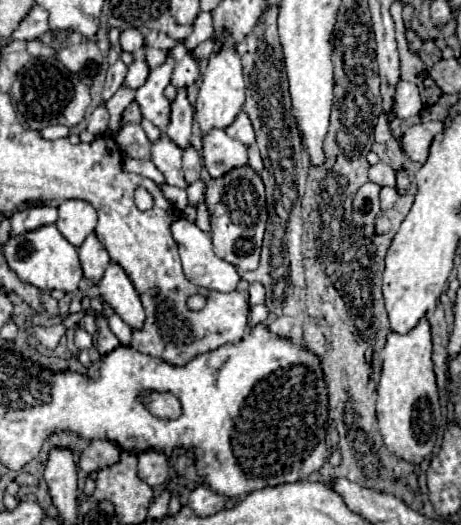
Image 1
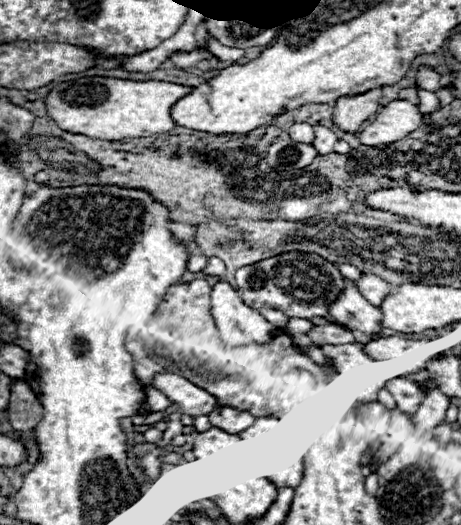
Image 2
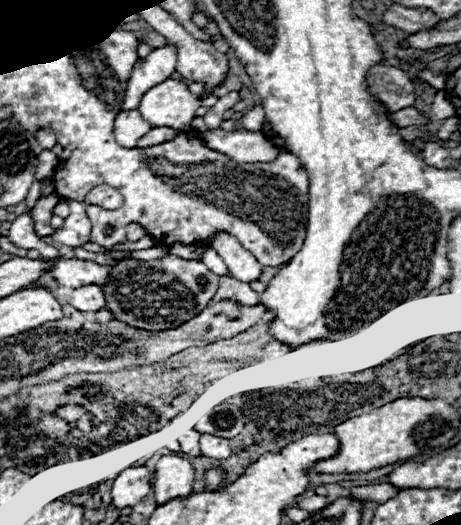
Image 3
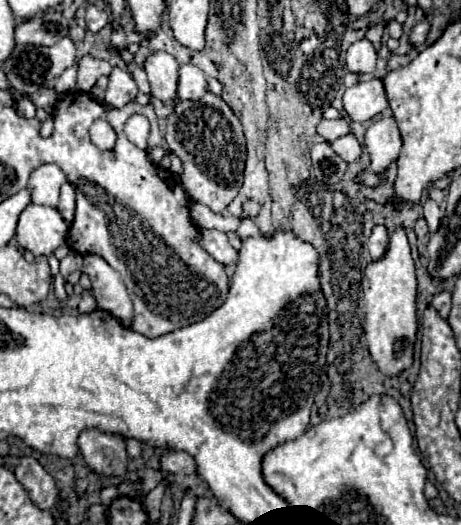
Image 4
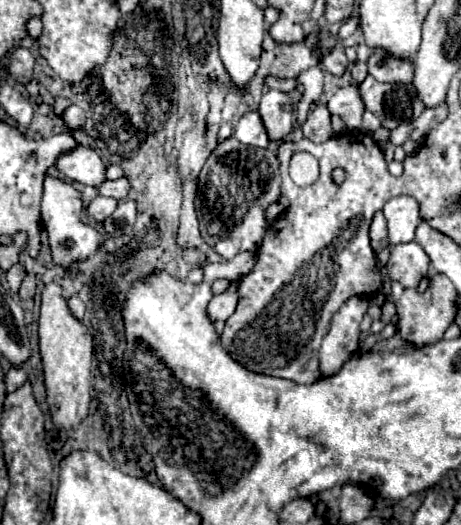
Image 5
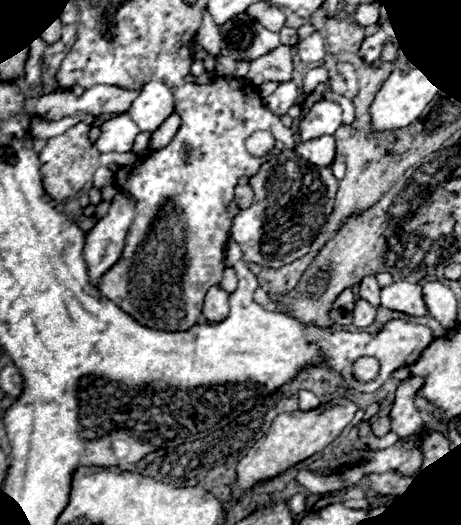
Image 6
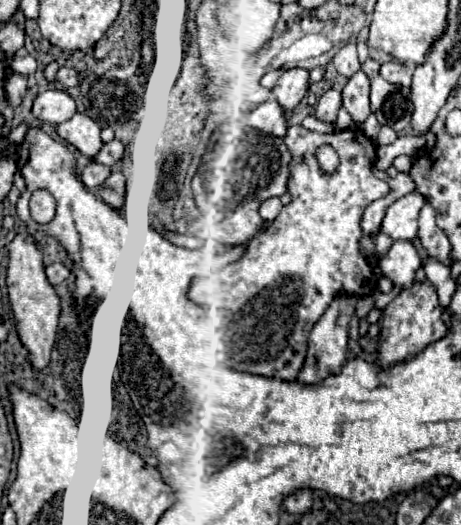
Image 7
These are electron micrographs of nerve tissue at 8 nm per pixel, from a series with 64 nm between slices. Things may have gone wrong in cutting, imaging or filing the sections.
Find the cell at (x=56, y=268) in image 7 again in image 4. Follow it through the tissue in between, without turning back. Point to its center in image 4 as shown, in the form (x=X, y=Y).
(x=379, y=245)

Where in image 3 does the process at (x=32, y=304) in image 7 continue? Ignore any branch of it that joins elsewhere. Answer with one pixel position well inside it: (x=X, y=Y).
(x=407, y=428)

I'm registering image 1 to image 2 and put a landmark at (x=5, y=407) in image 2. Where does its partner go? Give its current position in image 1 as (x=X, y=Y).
(x=103, y=480)

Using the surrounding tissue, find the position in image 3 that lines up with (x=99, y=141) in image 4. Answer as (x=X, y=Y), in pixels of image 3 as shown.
(x=106, y=190)

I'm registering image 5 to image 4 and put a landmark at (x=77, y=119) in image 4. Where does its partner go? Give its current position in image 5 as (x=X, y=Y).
(x=361, y=157)

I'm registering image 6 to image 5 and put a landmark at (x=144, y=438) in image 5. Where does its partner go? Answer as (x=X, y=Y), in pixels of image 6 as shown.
(x=173, y=446)

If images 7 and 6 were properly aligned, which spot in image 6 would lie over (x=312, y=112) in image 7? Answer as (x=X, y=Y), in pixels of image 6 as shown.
(x=292, y=108)

